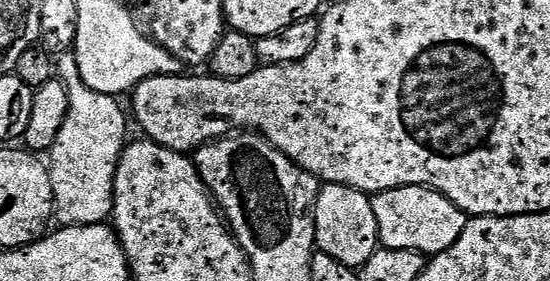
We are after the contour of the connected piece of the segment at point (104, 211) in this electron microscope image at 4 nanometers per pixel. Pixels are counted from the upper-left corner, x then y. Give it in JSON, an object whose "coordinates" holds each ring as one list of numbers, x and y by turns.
{"coordinates":[[76,53,60,55,57,72,69,93,69,108,67,120,63,128,59,128,59,136,47,154,55,218,61,226,105,224,113,213,115,172,127,145,127,110,117,103,120,101,114,95,87,88,83,76,79,76]]}

